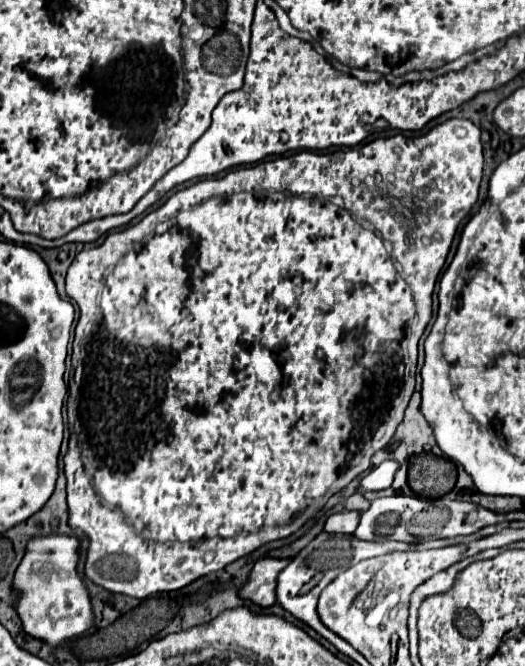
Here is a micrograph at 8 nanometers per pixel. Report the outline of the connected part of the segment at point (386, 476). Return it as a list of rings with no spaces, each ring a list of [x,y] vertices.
[[[389,459],[389,461],[383,461],[379,467],[371,469],[361,481],[359,481],[359,487],[363,491],[381,491],[381,489],[387,489],[391,487],[393,483],[393,475],[397,471],[397,461]]]

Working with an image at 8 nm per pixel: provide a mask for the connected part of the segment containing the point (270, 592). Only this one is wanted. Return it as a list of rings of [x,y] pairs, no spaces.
[[[259,559],[251,573],[247,583],[239,589],[241,599],[249,599],[259,607],[271,607],[275,603],[275,585],[279,571],[289,563],[291,559]]]

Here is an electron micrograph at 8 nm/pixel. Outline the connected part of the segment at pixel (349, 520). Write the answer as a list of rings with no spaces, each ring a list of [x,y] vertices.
[[[343,511],[343,513],[331,515],[331,517],[327,517],[323,531],[325,531],[325,533],[351,535],[351,533],[357,529],[359,517],[361,517],[361,513],[357,513],[357,511]]]

